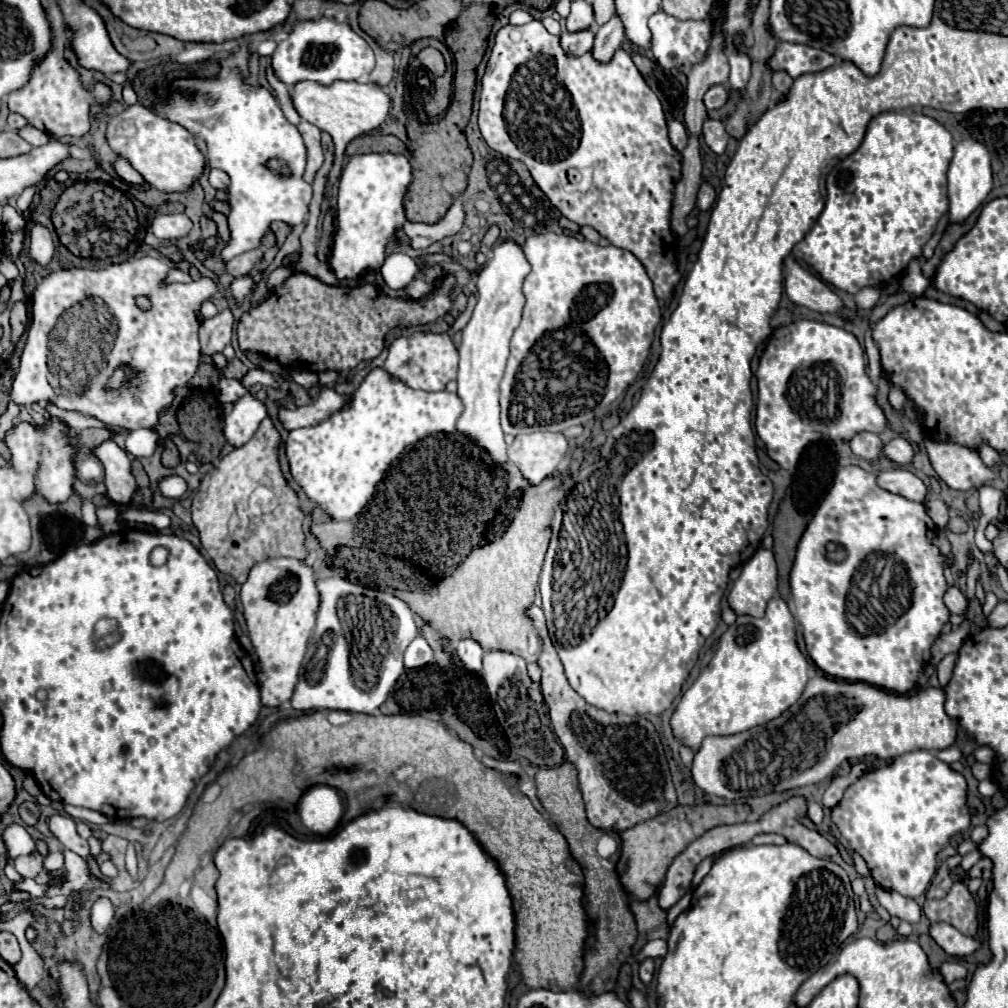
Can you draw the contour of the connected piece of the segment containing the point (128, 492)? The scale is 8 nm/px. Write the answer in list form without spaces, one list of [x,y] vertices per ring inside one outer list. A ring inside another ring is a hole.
[[[114,440],[102,442],[94,450],[94,454],[102,460],[102,464],[106,468],[104,484],[106,484],[108,496],[118,504],[128,504],[136,490],[136,480],[130,472],[128,454]]]

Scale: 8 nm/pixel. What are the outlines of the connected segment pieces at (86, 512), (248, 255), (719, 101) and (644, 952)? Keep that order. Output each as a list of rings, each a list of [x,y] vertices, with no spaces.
[[[82,498],[82,522],[86,526],[96,526],[98,524],[96,507],[88,498]]]
[[[250,250],[244,254],[234,256],[228,264],[226,264],[226,272],[232,276],[244,276],[248,274],[258,262],[262,260],[262,250]]]
[[[716,84],[716,86],[708,88],[708,92],[704,94],[704,106],[708,110],[722,108],[726,104],[726,100],[728,100],[728,92],[726,92],[726,88],[722,84]]]
[[[652,940],[636,954],[636,962],[642,962],[646,958],[664,958],[666,950],[668,950],[666,940]]]

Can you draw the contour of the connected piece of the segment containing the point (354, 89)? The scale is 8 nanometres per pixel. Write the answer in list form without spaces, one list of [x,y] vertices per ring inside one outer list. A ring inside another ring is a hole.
[[[298,82],[292,92],[292,102],[298,110],[298,114],[308,120],[310,124],[318,126],[320,130],[328,132],[334,138],[336,144],[336,158],[334,158],[334,168],[330,174],[328,184],[332,186],[342,170],[342,158],[344,158],[344,148],[350,140],[364,132],[372,132],[386,124],[390,120],[390,110],[392,110],[392,98],[388,92],[378,86],[378,84],[360,84],[360,82],[334,82],[332,86],[320,86],[316,82]]]

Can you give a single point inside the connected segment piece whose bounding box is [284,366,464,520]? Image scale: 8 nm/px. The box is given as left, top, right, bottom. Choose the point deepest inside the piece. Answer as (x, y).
(338, 463)

